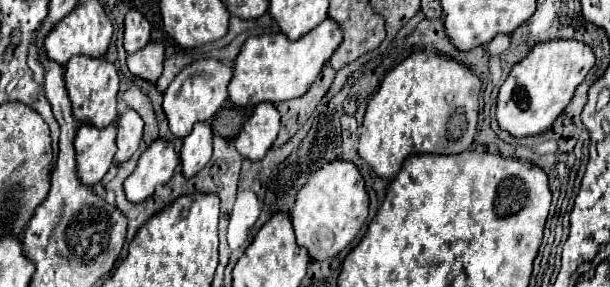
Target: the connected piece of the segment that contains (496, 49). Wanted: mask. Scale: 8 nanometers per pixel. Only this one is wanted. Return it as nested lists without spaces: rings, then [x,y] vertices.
[[[497,35],[497,37],[493,37],[491,43],[487,43],[487,51],[491,55],[501,55],[509,47],[509,41],[511,41],[509,35]]]

